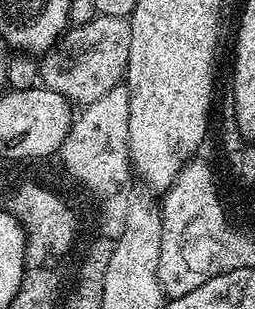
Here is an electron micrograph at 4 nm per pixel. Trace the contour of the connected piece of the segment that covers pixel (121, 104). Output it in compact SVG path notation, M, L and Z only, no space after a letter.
M125 83L116 85L108 94L100 94L75 115L60 149L62 164L74 180L79 180L90 192L99 192L102 198L121 193L132 180L130 147L128 146L128 106L130 91Z

